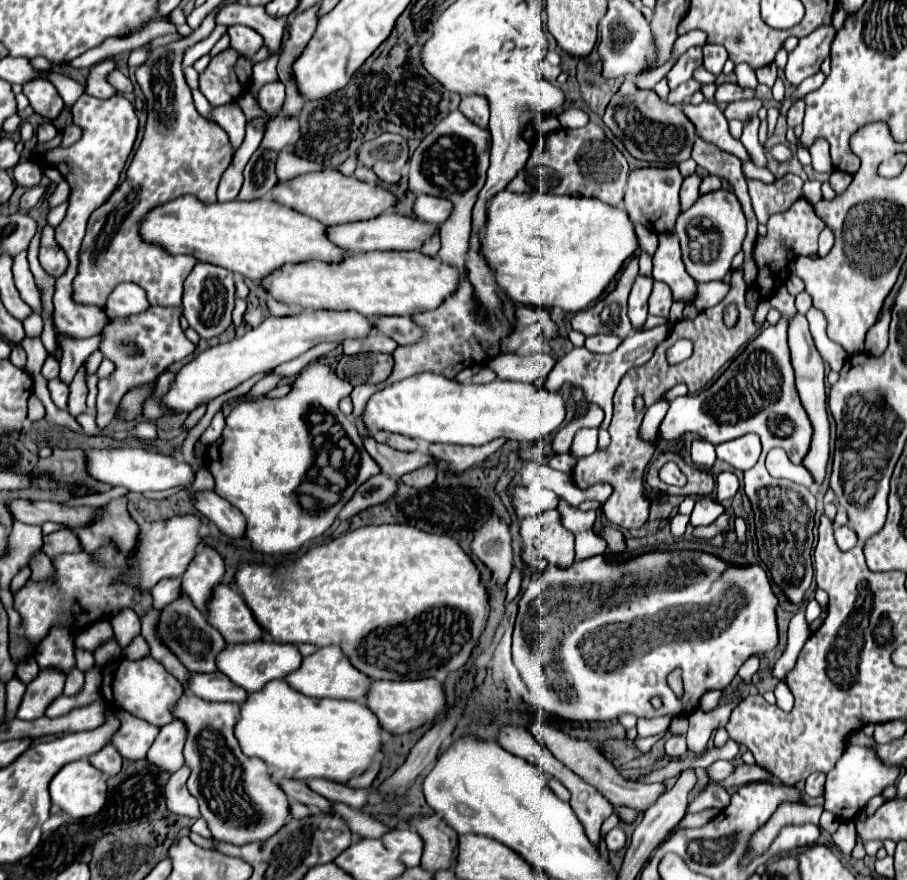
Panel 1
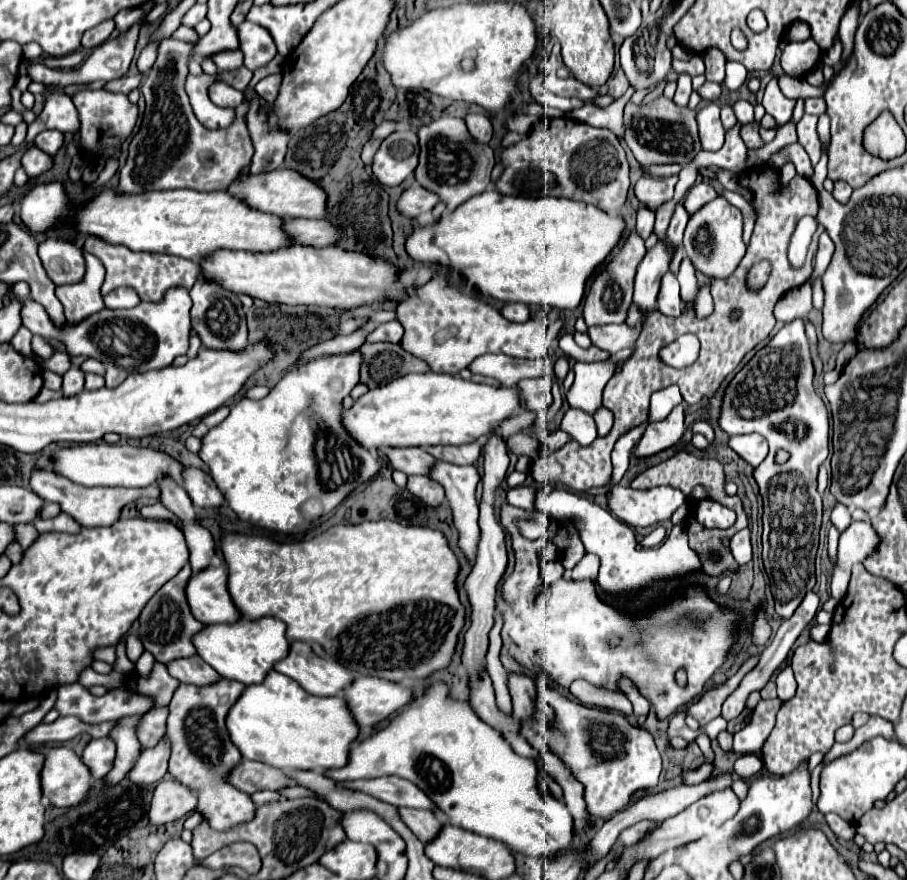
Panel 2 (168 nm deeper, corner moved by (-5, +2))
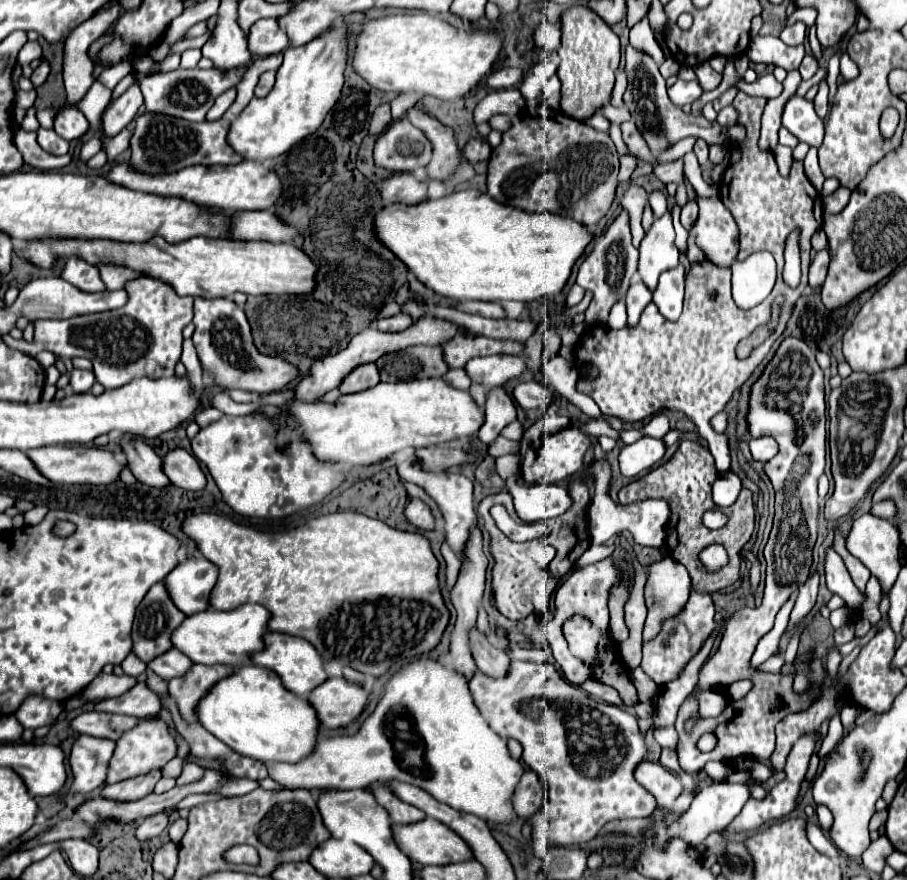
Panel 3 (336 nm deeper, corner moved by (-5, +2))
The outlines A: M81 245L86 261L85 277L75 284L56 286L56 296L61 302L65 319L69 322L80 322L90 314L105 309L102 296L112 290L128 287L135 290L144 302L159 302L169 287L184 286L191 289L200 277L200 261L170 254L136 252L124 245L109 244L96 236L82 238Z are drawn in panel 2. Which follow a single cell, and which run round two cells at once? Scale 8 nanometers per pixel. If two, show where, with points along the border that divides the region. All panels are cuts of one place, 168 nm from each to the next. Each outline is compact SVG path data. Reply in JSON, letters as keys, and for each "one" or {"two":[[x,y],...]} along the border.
{"A":{"two":[[84,251],[92,254],[104,268],[103,281],[99,288],[99,292],[102,295]]}}

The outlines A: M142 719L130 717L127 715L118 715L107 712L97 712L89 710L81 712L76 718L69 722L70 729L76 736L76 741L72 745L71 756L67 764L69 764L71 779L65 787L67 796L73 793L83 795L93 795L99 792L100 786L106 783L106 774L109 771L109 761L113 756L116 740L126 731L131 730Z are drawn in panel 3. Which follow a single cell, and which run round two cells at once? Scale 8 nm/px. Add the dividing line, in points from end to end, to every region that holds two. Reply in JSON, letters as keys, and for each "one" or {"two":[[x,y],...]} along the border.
{"A":{"two":[[77,735],[87,733],[89,735],[107,737],[115,741]]}}

